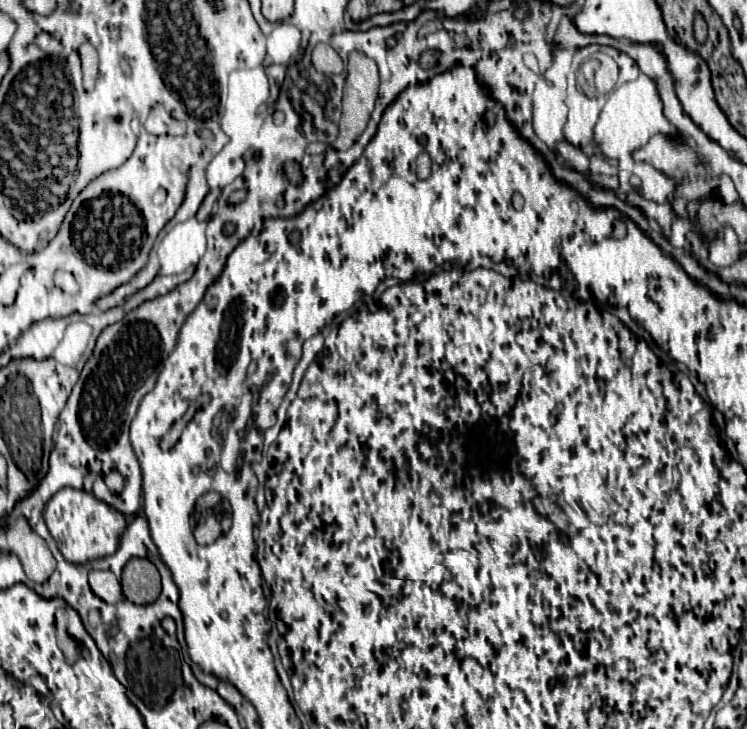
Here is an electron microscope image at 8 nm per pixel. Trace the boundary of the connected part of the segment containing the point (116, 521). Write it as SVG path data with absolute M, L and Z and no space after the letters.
M65 487L47 501L43 509L43 519L51 537L57 541L59 551L71 563L87 563L89 559L99 559L111 555L117 549L117 543L131 517L125 517L105 503L97 501L91 493L79 491L73 487Z

